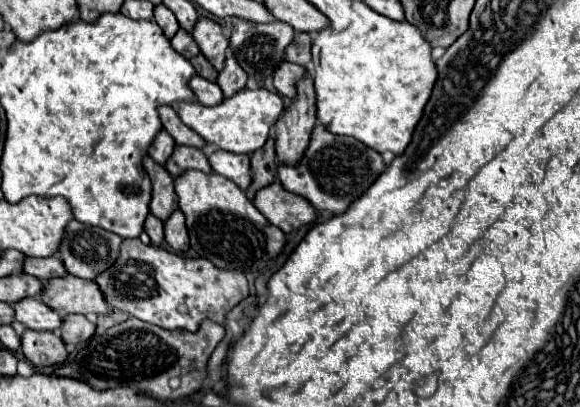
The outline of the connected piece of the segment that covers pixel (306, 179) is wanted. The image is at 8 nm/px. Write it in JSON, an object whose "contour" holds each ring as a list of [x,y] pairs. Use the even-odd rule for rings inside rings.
{"contour":[[[315,125],[305,157],[295,167],[279,165],[279,179],[285,189],[305,197],[315,209],[327,209],[339,215],[345,213],[347,207],[379,179],[385,167],[387,165],[383,157],[375,149],[365,147],[361,141],[353,137],[335,135],[329,129],[325,129],[325,125]]]}

